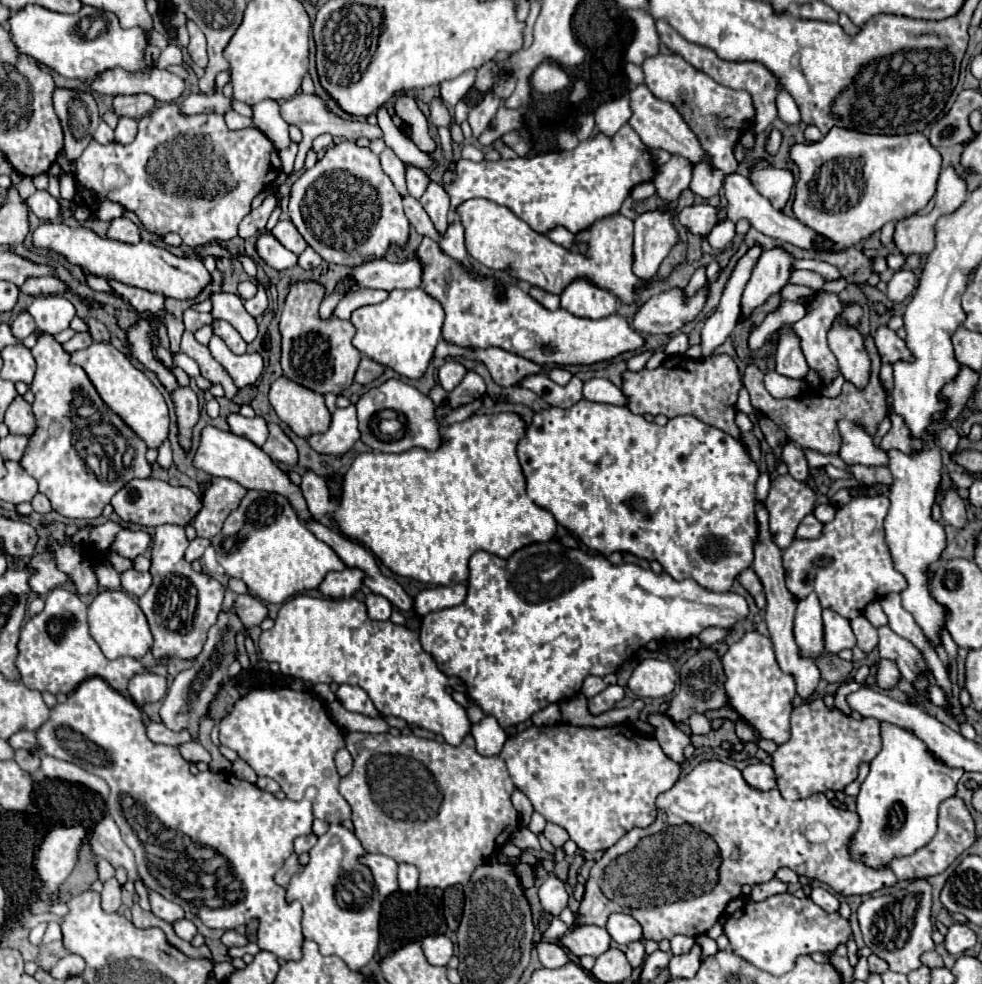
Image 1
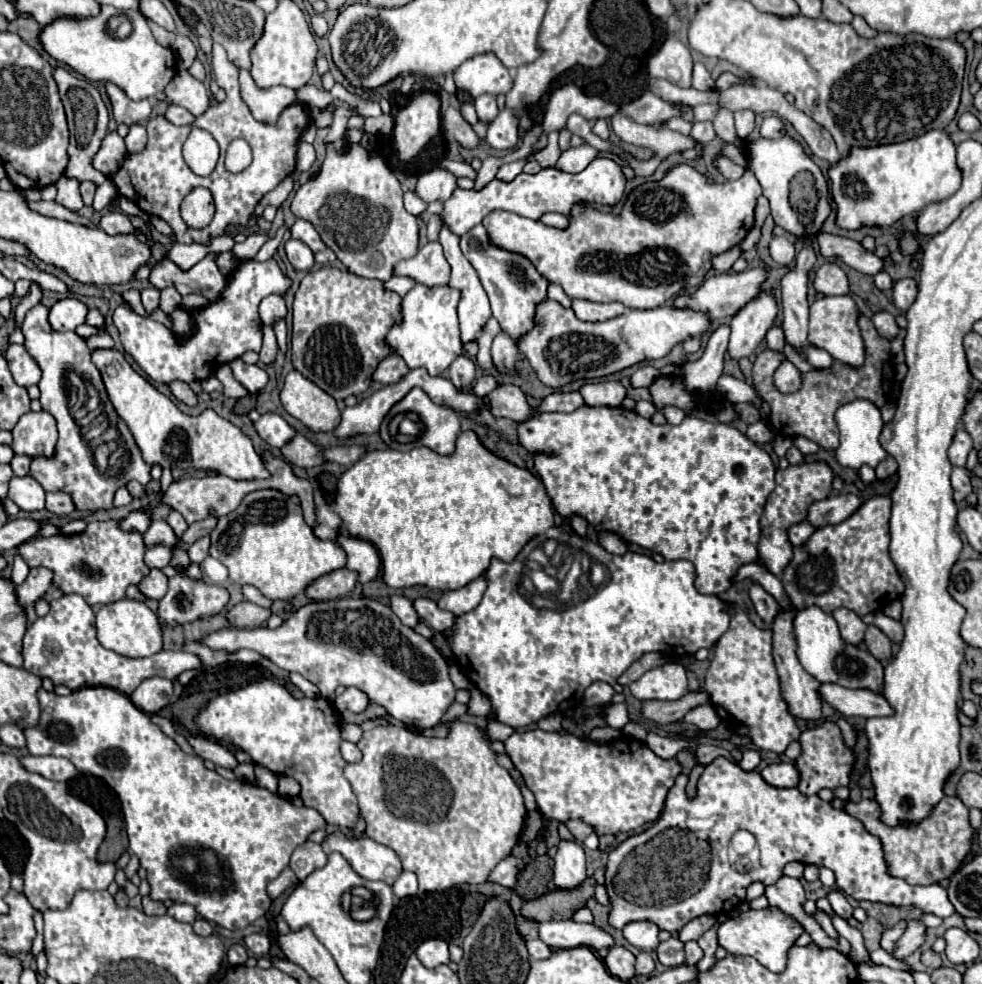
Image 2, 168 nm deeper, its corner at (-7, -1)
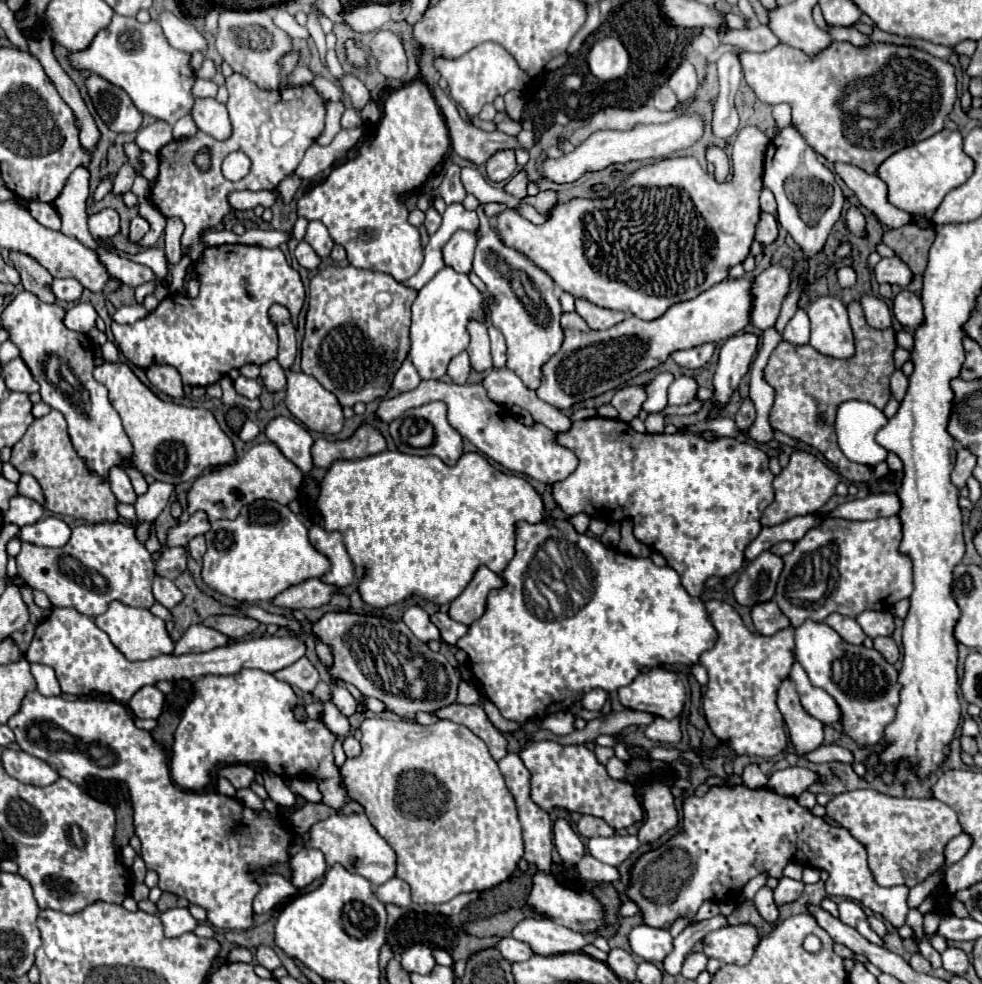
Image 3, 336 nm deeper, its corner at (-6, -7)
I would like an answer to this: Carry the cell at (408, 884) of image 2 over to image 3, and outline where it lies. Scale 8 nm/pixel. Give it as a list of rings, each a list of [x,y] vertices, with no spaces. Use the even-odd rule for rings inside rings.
[[[392,878],[388,882],[384,882],[382,886],[374,888],[376,896],[380,896],[380,900],[384,904],[394,904],[400,908],[408,908],[412,904],[412,896],[410,896],[410,886],[408,882],[400,880],[400,878]]]

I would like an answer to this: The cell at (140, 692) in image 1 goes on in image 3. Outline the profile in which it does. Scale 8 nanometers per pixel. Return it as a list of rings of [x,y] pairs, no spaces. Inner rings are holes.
[[[144,686],[132,696],[128,706],[136,718],[158,718],[164,706],[164,698],[166,696],[156,686]]]

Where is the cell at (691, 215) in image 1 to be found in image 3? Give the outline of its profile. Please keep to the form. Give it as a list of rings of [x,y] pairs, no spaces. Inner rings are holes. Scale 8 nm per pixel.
[[[746,126],[738,132],[738,138],[736,138],[736,150],[732,150],[731,164],[732,164],[732,179],[730,182],[716,182],[714,176],[710,176],[698,162],[696,158],[666,158],[666,160],[660,160],[652,166],[644,166],[640,170],[636,170],[630,178],[626,178],[618,188],[616,188],[616,198],[610,196],[608,200],[584,200],[584,198],[574,198],[566,204],[558,204],[554,210],[552,210],[552,218],[546,220],[546,224],[542,226],[534,226],[532,222],[528,222],[524,216],[520,216],[516,210],[504,210],[496,216],[496,222],[494,222],[494,228],[500,236],[500,240],[508,246],[508,248],[514,248],[516,252],[524,254],[526,258],[530,258],[538,268],[542,268],[554,282],[556,286],[560,286],[564,292],[572,294],[574,298],[584,298],[600,308],[610,308],[610,310],[620,310],[620,312],[630,312],[642,320],[654,320],[654,318],[660,318],[672,304],[678,304],[678,302],[684,302],[684,300],[692,300],[696,298],[700,292],[708,290],[710,286],[722,282],[726,276],[728,276],[728,270],[734,266],[734,264],[740,264],[744,262],[744,258],[748,256],[750,252],[750,244],[754,240],[754,226],[760,218],[760,204],[758,204],[758,198],[760,198],[760,192],[762,192],[762,166],[764,166],[764,152],[766,152],[766,146],[768,146],[768,138],[764,136],[764,132],[760,132],[756,126]]]

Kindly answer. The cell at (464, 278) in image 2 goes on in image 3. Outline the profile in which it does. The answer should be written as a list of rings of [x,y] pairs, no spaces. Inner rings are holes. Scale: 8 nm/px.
[[[468,320],[466,326],[468,334],[470,334],[470,346],[468,346],[468,356],[470,356],[470,364],[474,370],[484,372],[488,368],[492,368],[492,358],[490,358],[490,338],[488,338],[488,328],[484,322],[478,320]]]

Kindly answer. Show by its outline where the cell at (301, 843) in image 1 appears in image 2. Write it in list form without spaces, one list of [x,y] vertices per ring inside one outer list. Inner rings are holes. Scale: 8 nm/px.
[[[307,840],[305,844],[295,848],[289,866],[299,880],[305,880],[313,870],[325,866],[325,862],[327,862],[327,854],[323,852],[321,844],[315,844],[315,842]]]

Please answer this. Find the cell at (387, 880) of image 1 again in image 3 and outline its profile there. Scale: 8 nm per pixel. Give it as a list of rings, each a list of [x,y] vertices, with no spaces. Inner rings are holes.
[[[364,814],[350,816],[330,816],[310,828],[310,846],[322,850],[326,864],[342,864],[348,872],[364,876],[372,886],[380,886],[396,876],[396,852],[388,842],[376,834],[372,824]]]

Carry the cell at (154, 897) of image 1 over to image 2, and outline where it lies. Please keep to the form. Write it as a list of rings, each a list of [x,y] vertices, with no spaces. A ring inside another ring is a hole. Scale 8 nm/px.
[[[177,904],[177,906],[171,906],[171,908],[167,910],[167,914],[173,916],[175,920],[187,922],[187,924],[193,924],[193,922],[197,920],[197,912],[195,912],[195,908],[189,906],[189,904]]]

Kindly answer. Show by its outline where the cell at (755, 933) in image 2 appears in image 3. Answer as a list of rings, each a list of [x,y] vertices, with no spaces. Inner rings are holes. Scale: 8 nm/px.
[[[754,924],[724,926],[704,936],[704,954],[726,964],[748,964],[762,940],[762,932]]]

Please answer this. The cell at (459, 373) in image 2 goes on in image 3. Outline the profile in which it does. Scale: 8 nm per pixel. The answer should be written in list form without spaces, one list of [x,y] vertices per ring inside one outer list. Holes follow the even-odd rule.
[[[460,352],[458,356],[452,358],[452,362],[448,366],[448,376],[456,384],[464,384],[468,380],[468,376],[470,376],[470,370],[472,370],[472,366],[470,366],[468,354],[466,352]]]

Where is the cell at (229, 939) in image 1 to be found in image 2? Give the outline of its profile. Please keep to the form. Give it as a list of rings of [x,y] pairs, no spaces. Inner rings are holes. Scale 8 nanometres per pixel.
[[[251,934],[245,938],[245,946],[255,954],[255,956],[267,956],[271,950],[271,940],[265,934]]]

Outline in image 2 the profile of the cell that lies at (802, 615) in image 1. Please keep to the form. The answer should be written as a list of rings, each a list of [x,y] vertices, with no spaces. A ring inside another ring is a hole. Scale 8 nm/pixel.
[[[809,606],[797,612],[793,628],[797,640],[797,658],[815,680],[833,682],[845,688],[865,688],[871,692],[883,692],[883,664],[873,658],[869,650],[861,650],[859,646],[847,646],[831,614],[823,612],[817,606]]]

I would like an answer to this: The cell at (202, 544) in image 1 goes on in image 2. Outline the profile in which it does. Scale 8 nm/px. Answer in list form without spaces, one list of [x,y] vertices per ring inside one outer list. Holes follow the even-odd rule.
[[[205,536],[205,538],[199,538],[195,544],[191,544],[189,546],[189,558],[191,558],[191,562],[195,562],[195,564],[201,564],[205,558],[207,558],[207,554],[209,554],[209,536]]]

